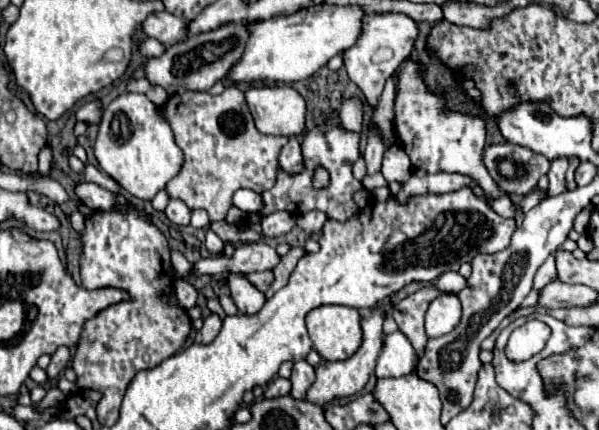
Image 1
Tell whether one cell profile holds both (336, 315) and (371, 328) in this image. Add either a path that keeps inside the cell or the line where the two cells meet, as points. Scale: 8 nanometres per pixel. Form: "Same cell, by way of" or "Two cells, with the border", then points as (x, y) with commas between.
Two cells, with the border (322, 360), (346, 360), (346, 358), (352, 356), (360, 348), (362, 341), (361, 318)

